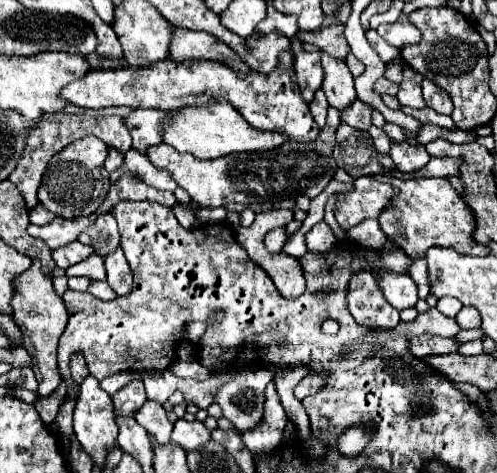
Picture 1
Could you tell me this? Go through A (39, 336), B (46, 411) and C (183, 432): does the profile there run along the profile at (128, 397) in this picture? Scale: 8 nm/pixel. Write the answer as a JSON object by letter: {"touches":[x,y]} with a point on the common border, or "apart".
{"A":"apart","B":"apart","C":"apart"}

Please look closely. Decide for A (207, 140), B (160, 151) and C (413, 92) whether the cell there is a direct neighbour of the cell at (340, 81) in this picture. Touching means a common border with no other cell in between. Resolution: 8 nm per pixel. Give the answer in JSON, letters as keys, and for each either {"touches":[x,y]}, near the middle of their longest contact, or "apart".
{"A":"apart","B":{"touches":[334,107]},"C":"apart"}

